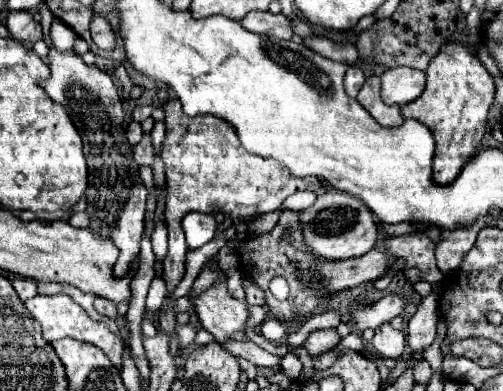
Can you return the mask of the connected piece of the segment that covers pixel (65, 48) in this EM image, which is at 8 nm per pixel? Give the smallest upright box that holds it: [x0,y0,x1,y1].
[50,18,78,52]

